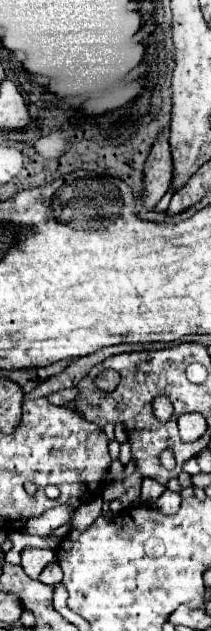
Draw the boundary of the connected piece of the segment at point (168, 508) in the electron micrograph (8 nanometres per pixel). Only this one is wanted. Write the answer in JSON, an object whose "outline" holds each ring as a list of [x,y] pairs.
{"outline":[[[166,491],[156,503],[154,507],[160,509],[164,515],[174,515],[178,509],[180,509],[180,503],[182,503],[182,495],[176,493],[176,491]]]}

